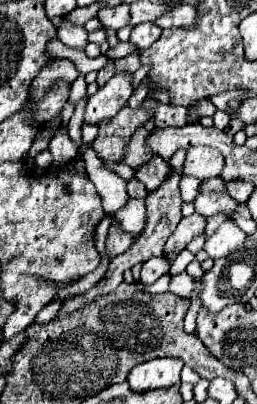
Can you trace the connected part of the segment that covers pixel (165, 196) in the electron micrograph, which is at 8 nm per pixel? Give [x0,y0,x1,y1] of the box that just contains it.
[56,168,182,318]

